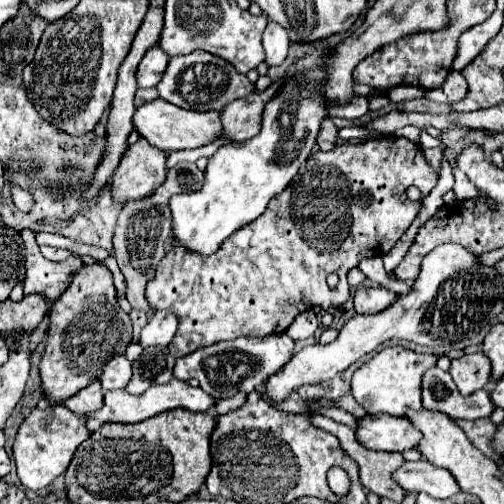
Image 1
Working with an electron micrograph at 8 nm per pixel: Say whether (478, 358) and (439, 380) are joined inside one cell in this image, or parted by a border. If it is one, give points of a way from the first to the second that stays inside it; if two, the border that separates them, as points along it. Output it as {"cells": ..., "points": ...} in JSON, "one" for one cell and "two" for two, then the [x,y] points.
{"cells":"two","points":[[448,371],[461,395],[469,396],[475,393],[475,391],[487,389]]}

